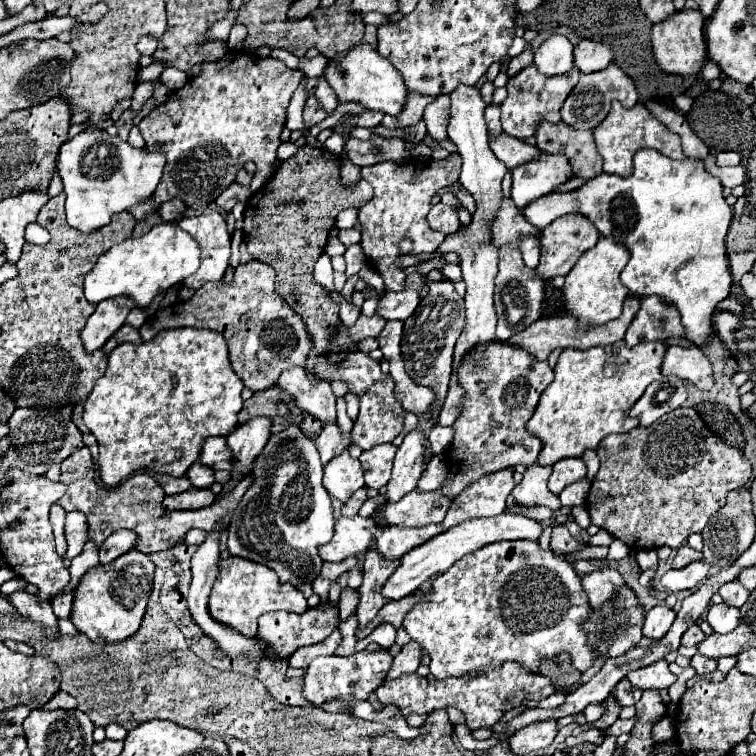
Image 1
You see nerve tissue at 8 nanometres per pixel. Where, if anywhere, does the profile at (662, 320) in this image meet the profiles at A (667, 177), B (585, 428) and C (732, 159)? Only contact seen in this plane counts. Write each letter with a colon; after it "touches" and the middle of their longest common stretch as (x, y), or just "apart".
A: touches (676, 309)
B: touches (642, 342)
C: apart

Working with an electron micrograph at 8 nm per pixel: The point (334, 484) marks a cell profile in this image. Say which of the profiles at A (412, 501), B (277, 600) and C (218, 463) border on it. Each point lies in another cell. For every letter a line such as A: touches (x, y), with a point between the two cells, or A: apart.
A: apart
B: apart
C: apart

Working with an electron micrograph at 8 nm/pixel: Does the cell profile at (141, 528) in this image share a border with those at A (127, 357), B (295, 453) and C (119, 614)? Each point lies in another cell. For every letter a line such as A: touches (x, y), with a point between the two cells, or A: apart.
A: touches (135, 473)
B: touches (240, 499)
C: touches (141, 551)

